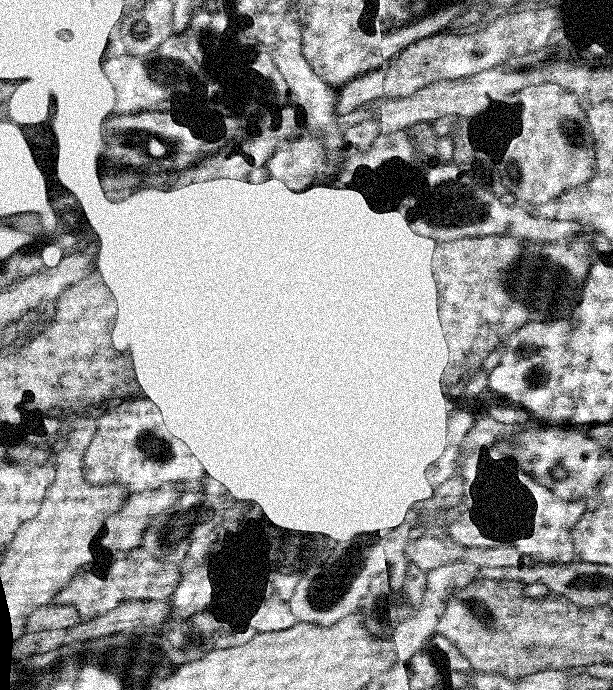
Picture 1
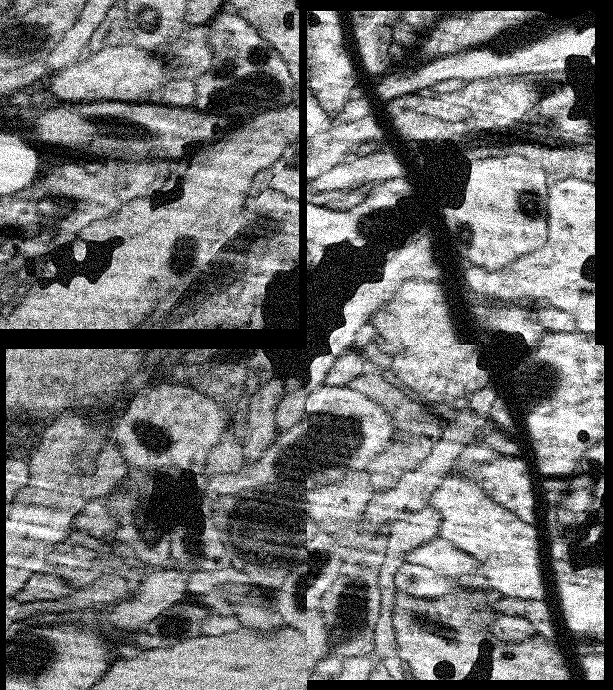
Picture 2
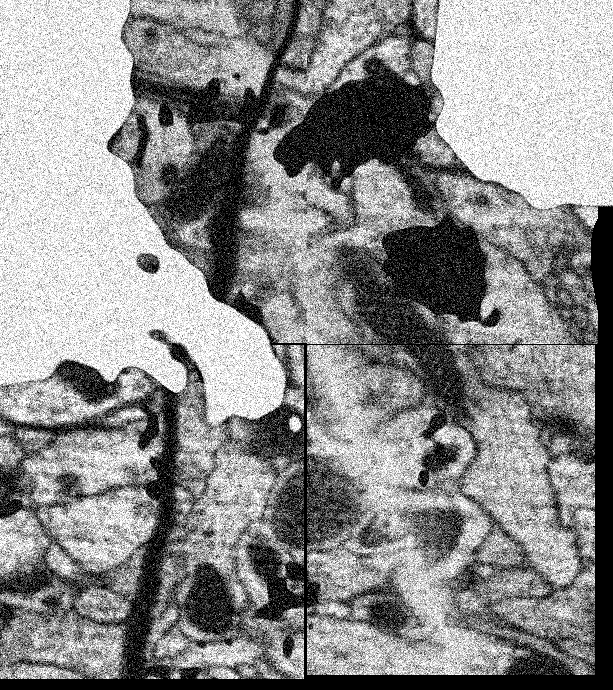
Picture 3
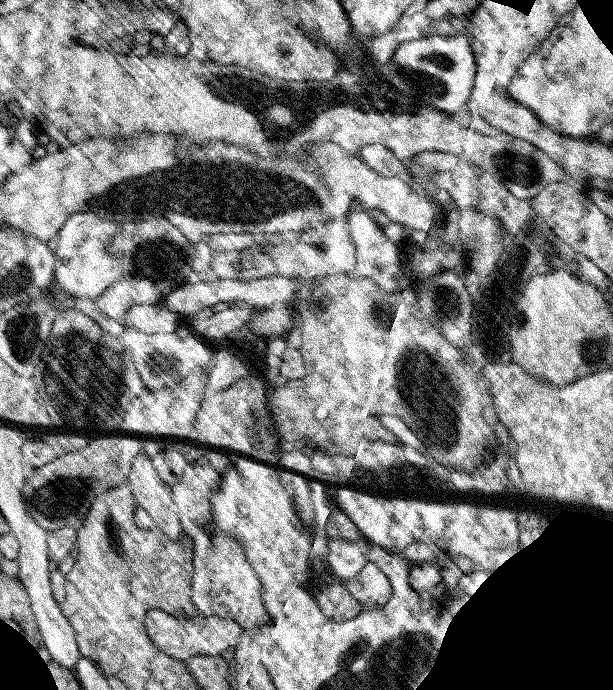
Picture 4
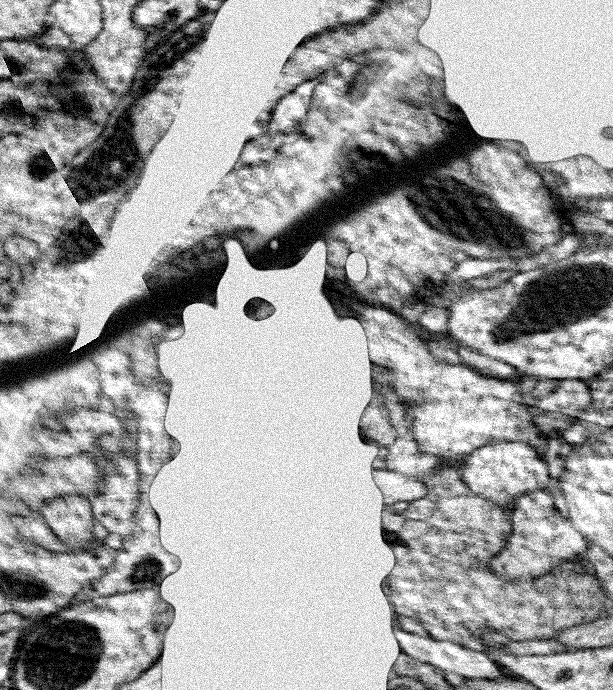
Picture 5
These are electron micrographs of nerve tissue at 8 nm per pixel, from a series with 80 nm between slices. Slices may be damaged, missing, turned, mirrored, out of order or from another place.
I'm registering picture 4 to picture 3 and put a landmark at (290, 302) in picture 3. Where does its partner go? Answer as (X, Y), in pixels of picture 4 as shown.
(286, 307)

